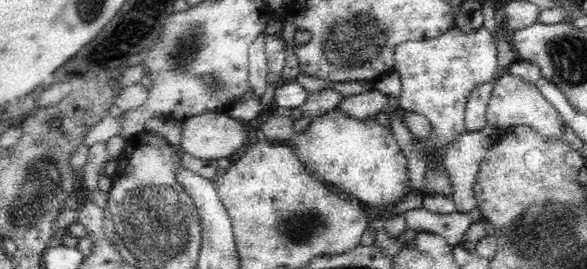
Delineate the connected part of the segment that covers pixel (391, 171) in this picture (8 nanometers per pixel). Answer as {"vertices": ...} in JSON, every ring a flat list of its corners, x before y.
{"vertices":[[331,111,327,115,319,115,315,121,309,123,309,129,301,135,291,137,291,145,295,147,295,155,301,161,301,165,307,169,307,173,317,181,327,181,329,189,339,191,343,197,357,199,361,203,367,203,375,209,385,209,397,201,399,197,405,197,405,187,411,183,409,171,407,171,407,157,403,155,397,139,393,137,393,131,389,125,379,125,375,119,355,119,351,115,343,115,343,111]]}

